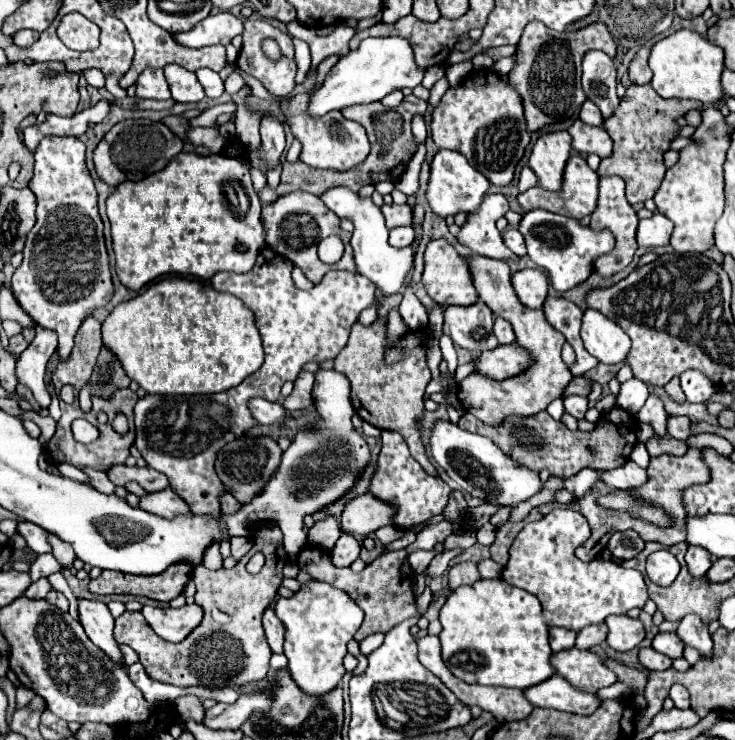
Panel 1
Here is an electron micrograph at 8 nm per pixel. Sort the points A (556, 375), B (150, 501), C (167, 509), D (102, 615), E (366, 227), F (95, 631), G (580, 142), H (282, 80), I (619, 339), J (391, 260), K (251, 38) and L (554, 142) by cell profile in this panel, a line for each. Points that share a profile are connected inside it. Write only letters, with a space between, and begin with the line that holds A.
A
B C
D F
E J
G
H K
I
L

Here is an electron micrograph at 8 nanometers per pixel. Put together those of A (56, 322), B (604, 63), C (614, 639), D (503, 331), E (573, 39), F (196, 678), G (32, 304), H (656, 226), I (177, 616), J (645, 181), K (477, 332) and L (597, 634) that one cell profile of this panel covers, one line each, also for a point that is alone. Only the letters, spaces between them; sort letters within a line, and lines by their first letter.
A G
B
C
D
E
F
H
I
J
K
L

